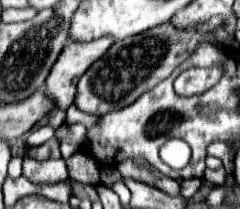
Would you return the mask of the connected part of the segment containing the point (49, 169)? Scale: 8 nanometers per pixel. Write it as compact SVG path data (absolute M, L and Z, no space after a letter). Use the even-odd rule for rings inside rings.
M26 157L23 160L22 175L37 185L53 184L67 179L67 165L63 159L41 163Z

